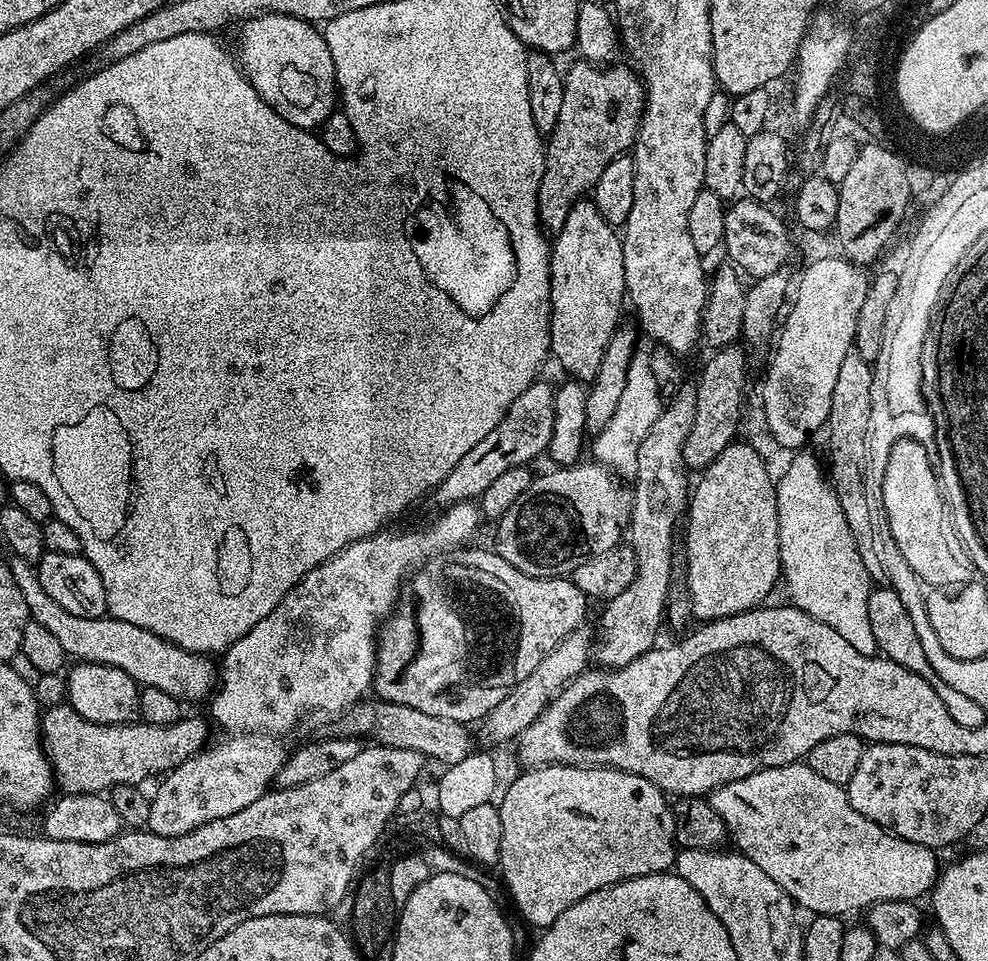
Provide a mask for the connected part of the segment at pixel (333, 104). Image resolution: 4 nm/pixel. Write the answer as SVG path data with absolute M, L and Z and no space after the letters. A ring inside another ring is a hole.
M263 12L261 16L250 17L249 20L243 21L239 28L238 63L240 70L250 82L250 86L258 90L262 102L266 102L286 122L299 128L316 130L323 126L326 118L330 118L330 114L338 108L334 58L330 54L330 46L326 46L323 31L315 23L302 18L269 12Z

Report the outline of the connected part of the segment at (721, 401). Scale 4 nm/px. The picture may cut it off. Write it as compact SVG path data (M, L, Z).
M740 346L721 348L711 353L712 357L704 364L700 377L695 377L697 386L697 409L689 436L685 440L683 463L689 469L703 470L708 463L726 446L730 446L742 428L742 413L746 408L744 387L748 384L748 360L744 357L745 349Z

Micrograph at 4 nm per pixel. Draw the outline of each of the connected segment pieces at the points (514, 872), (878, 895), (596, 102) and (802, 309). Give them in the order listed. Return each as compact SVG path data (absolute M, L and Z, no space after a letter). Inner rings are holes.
M565 764L532 766L524 770L524 773L505 790L504 797L502 796L503 792L498 800L500 821L502 822L502 846L500 847L498 871L504 875L504 884L508 887L508 892L512 895L517 910L536 927L536 930L550 927L554 918L558 918L558 914L562 914L562 910L570 910L570 906L574 906L574 902L586 898L586 894L594 894L594 890L602 890L606 886L614 886L623 880L638 878L646 874L667 872L676 863L678 845L674 830L674 818L672 817L672 804L669 797L661 792L658 786L654 786L638 774L630 774L617 768L575 768Z
M806 762L787 764L777 768L763 768L746 778L738 778L737 780L726 782L720 788L716 788L710 793L710 803L713 810L718 814L718 818L722 818L731 843L736 843L733 844L735 851L740 852L746 858L750 858L750 862L754 862L754 866L759 866L766 874L770 874L770 878L774 878L774 882L778 882L778 886L782 886L782 890L786 890L786 894L790 899L803 911L805 908L808 914L844 918L847 917L847 912L861 911L860 913L863 913L871 908L873 904L881 904L891 900L911 900L916 902L921 899L919 896L927 897L931 893L932 888L936 884L936 878L942 871L942 864L936 861L937 853L933 849L898 837L895 833L875 824L870 818L866 818L858 813L850 804L848 789L845 785L829 782L826 778L814 774L814 770L810 770L810 766Z
M579 62L563 73L564 93L558 126L546 136L545 164L537 194L537 218L540 227L555 234L566 226L566 214L595 188L602 170L614 158L625 155L635 145L640 129L638 105L642 84L631 67L597 66Z
M839 255L828 256L825 260L816 260L794 284L794 298L796 301L791 301L790 307L787 309L788 317L783 317L784 329L779 329L778 335L775 337L774 346L776 349L772 352L772 361L768 364L768 377L764 380L764 395L762 401L765 408L766 421L769 422L770 431L774 434L774 438L778 438L778 442L782 446L790 447L795 450L800 450L805 447L804 444L811 438L812 432L816 432L825 427L830 414L830 398L834 394L834 382L838 382L838 369L842 366L842 358L846 358L846 354L854 345L854 326L858 326L858 309L862 307L862 302L866 298L866 290L868 289L869 273L864 273L865 270L859 264L853 264L852 261L841 258Z

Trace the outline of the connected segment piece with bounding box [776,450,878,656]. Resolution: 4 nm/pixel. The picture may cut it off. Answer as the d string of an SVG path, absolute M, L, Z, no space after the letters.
M809 450L795 453L790 470L783 475L776 486L778 502L778 538L780 539L780 570L783 583L788 583L788 596L795 607L806 614L818 618L818 622L826 622L826 626L834 626L858 654L877 655L874 642L874 629L870 626L870 610L868 609L868 593L870 577L862 558L856 549L854 538L850 534L850 526L846 526L846 518L842 514L842 506L838 506L836 491L833 490L829 477L822 467L822 460Z

